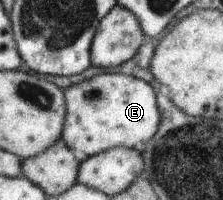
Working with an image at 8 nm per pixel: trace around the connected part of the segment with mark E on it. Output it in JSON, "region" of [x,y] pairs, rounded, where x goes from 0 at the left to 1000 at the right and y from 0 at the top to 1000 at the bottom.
{"region":[[[462,365],[287,450],[300,585],[278,695],[354,810],[525,735],[628,740],[686,700],[722,635],[717,510],[655,395]]]}

